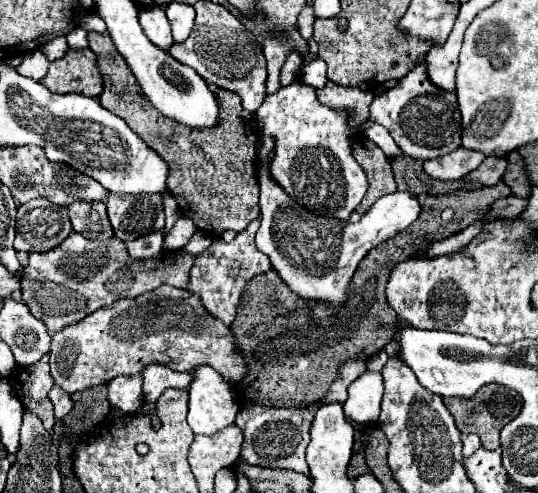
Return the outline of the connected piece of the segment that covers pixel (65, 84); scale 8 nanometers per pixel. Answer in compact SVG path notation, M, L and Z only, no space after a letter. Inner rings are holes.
M69 49L65 57L51 61L41 83L51 93L81 93L97 97L103 89L95 55L89 49Z

